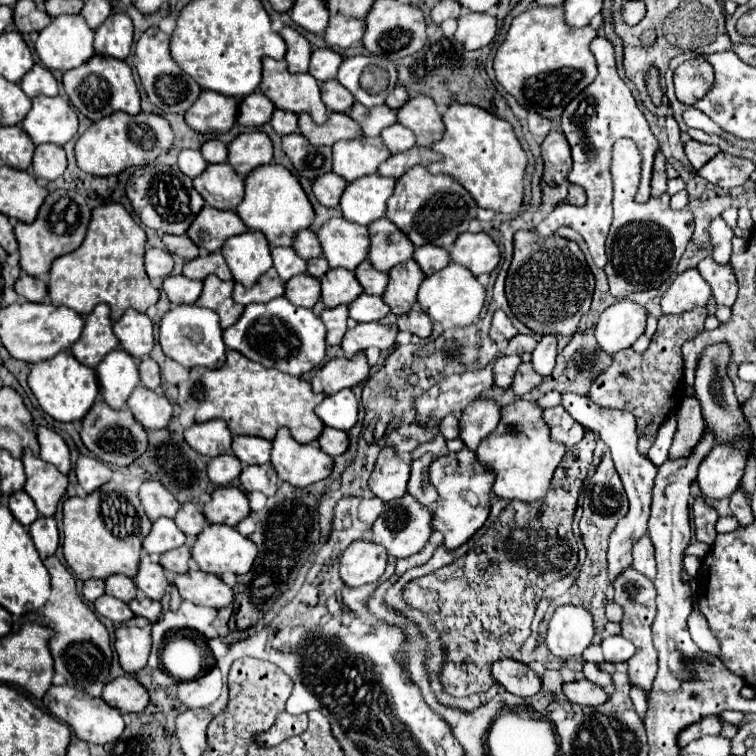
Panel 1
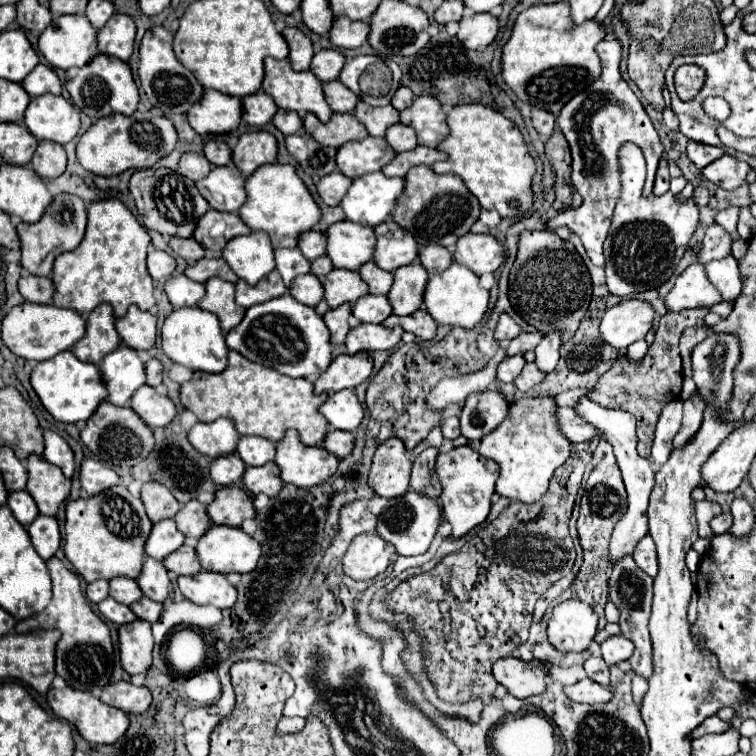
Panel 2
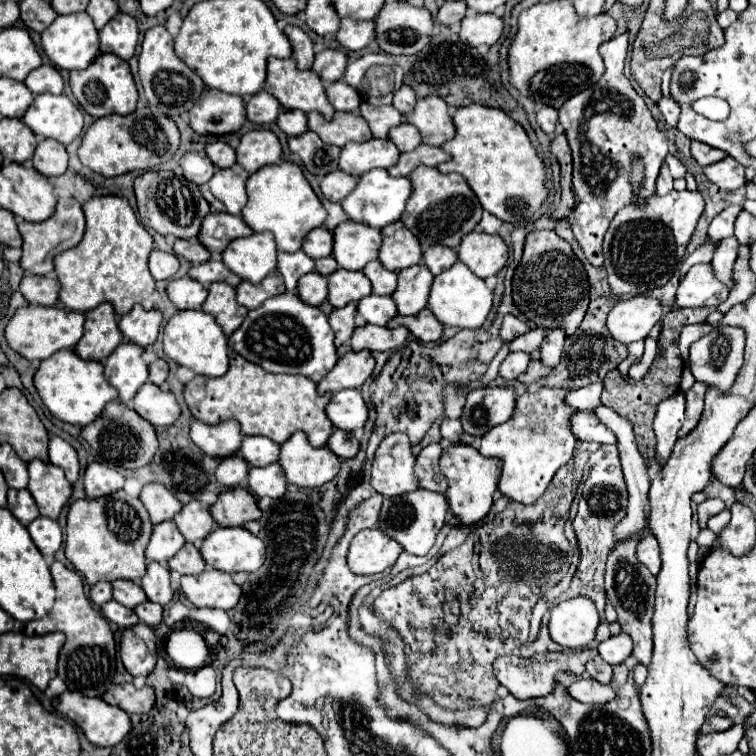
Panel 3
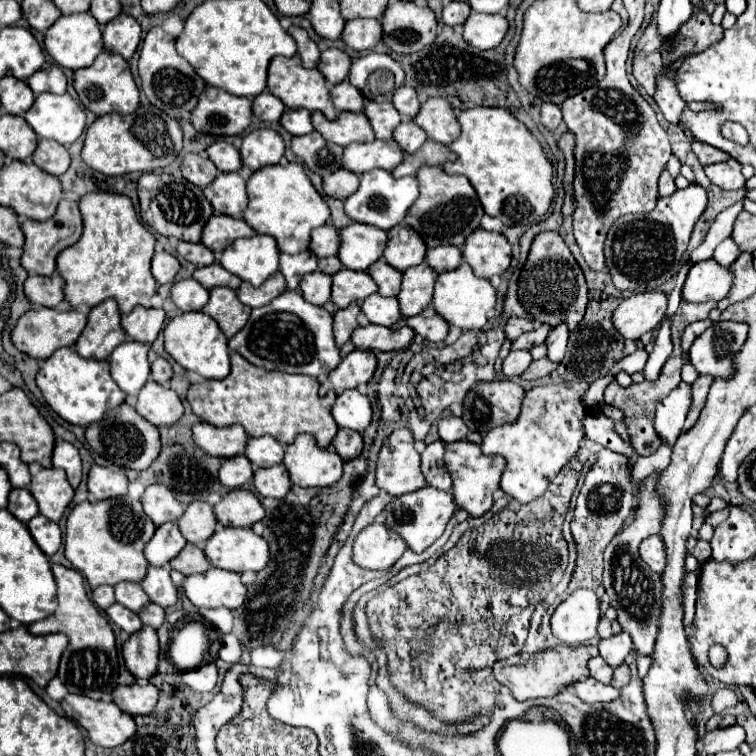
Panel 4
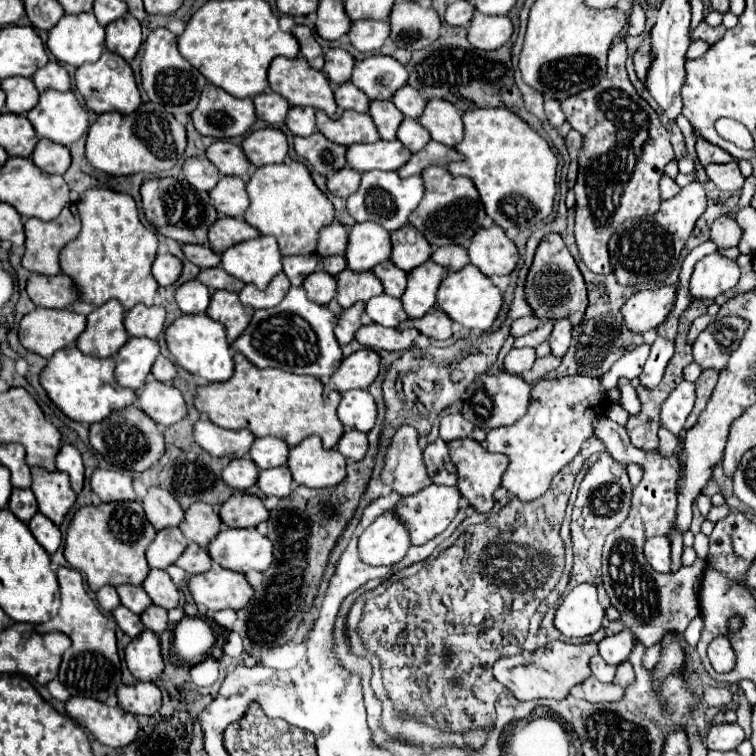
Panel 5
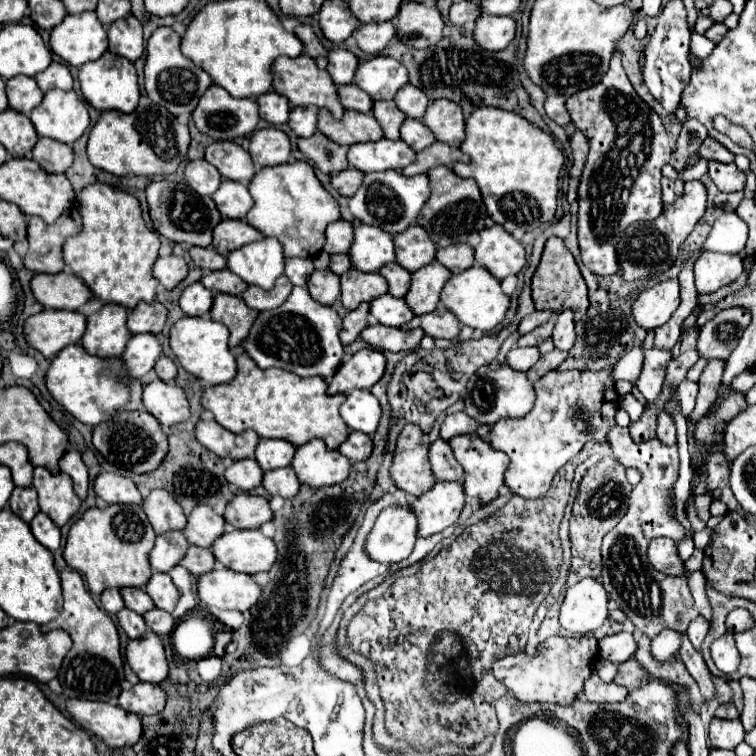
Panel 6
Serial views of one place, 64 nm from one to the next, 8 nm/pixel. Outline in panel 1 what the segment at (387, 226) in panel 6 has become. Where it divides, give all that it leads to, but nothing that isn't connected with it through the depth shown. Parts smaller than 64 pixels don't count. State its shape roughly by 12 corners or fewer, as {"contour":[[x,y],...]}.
{"contour":[[394,178],[354,180],[340,200],[344,218],[364,226],[386,214]]}

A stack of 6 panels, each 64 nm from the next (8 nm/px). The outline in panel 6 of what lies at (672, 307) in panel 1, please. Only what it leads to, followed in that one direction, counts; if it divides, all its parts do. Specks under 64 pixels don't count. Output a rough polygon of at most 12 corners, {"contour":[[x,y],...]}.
{"contour":[[702,252],[694,264],[698,294],[742,274],[740,254]]}

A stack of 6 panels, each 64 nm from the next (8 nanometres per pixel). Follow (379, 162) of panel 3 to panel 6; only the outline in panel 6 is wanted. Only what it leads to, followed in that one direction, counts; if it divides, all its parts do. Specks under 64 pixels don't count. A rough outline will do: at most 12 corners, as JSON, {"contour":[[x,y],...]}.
{"contour":[[402,140],[350,146],[350,166],[362,172],[402,170],[416,152]]}

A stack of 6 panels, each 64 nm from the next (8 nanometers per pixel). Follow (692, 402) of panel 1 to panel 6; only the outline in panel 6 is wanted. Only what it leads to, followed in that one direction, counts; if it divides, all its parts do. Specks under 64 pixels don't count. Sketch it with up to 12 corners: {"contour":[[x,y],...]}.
{"contour":[[710,360],[698,380],[700,392],[692,420],[716,402],[724,360]]}

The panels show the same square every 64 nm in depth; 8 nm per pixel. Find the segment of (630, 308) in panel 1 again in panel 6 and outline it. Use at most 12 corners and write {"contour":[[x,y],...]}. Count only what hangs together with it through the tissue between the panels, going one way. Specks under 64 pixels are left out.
{"contour":[[678,278],[644,290],[632,306],[638,326],[666,324],[680,304]]}

